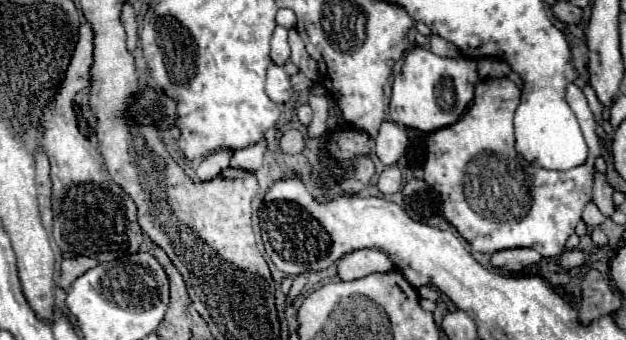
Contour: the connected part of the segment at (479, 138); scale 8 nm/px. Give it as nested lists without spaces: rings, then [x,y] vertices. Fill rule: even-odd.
[[[508,78],[480,80],[476,84],[474,102],[468,112],[454,124],[432,132],[427,139],[427,158],[423,166],[424,182],[442,196],[444,218],[462,234],[474,252],[498,252],[506,248],[534,248],[542,256],[560,256],[576,224],[582,220],[582,210],[590,202],[594,160],[600,156],[600,138],[596,134],[596,122],[588,108],[584,92],[570,84],[566,90],[566,102],[574,110],[578,124],[584,128],[584,140],[588,144],[588,160],[572,170],[546,170],[532,166],[514,148],[514,112],[520,104],[520,88]]]

